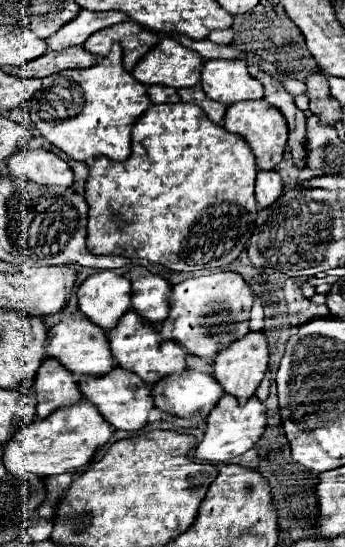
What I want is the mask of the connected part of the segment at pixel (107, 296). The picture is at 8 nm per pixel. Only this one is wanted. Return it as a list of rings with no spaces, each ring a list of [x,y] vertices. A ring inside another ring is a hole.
[[[111,270],[91,274],[77,290],[79,310],[103,330],[111,330],[129,310],[131,282]]]

